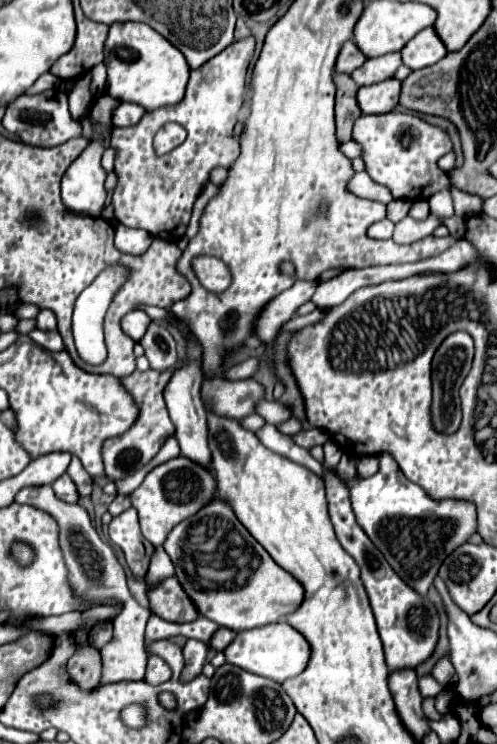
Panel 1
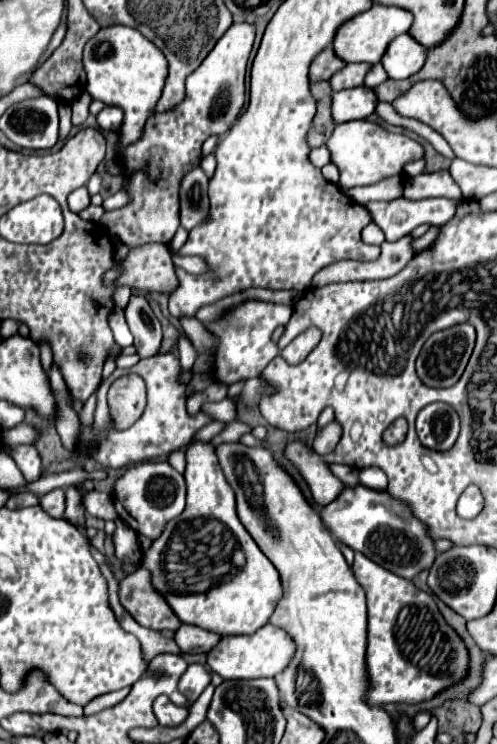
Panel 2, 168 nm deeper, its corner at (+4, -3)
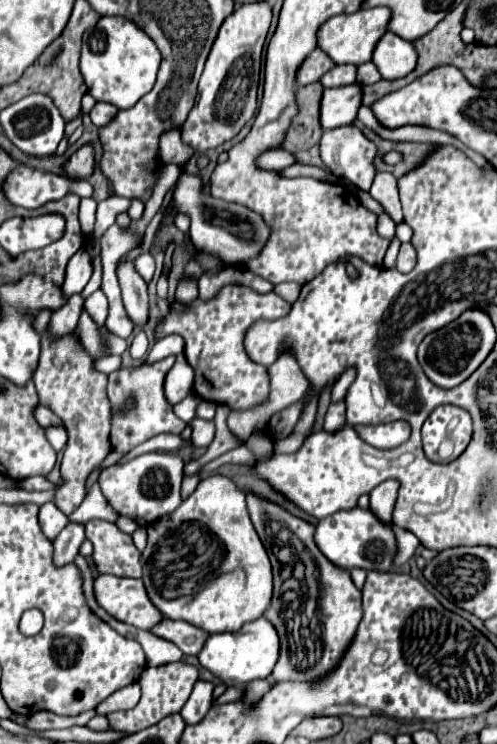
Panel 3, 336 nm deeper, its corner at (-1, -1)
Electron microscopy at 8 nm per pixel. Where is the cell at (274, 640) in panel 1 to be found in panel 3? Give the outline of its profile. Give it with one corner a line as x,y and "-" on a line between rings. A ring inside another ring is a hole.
259,617
257,621
245,623
237,633
209,635
197,659
227,687
243,687
255,679
265,679
271,673
273,665
277,663
277,653
279,653
277,631
273,629
273,625
269,625
269,621
265,621
265,617

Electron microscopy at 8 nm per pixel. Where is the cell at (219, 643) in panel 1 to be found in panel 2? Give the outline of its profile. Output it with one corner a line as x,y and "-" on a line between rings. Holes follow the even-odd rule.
182,625
174,635
174,641
182,653
208,653
220,639
220,635
192,625

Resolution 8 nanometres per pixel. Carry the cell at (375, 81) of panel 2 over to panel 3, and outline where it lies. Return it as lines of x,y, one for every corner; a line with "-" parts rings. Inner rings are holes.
371,61
357,67
357,83
359,85
373,85
379,79
381,79
381,75
377,73
377,69
375,69
375,65

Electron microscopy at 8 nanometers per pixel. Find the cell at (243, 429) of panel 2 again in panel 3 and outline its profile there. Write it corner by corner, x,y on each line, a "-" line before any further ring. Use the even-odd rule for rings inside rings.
191,419
189,427
193,431
191,435
191,443
195,447
207,447
213,437
215,437
215,423
213,421
205,421
205,419

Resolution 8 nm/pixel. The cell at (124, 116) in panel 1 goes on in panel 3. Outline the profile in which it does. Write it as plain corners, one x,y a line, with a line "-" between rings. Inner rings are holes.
95,103
95,107
89,111
89,117
93,121
93,125
101,127
101,125
107,125
109,119
113,119
117,113
117,107
115,105
109,105
109,103

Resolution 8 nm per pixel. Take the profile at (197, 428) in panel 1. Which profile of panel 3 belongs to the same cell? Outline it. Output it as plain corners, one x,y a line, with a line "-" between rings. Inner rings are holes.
223,475
203,479
175,513
169,513
147,527
147,547
141,553
143,583
149,599
167,619
187,621
207,633
237,631
243,623
255,621
269,607
273,593
273,575
269,557
247,513
245,493
-
213,563
211,573
203,575
203,565

